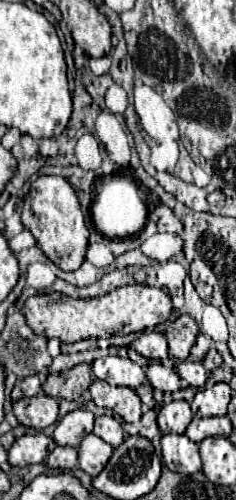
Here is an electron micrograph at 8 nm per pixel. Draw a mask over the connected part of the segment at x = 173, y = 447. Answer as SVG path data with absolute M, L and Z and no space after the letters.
M164 435L162 437L162 459L168 469L180 475L193 475L202 469L199 446L186 435Z

